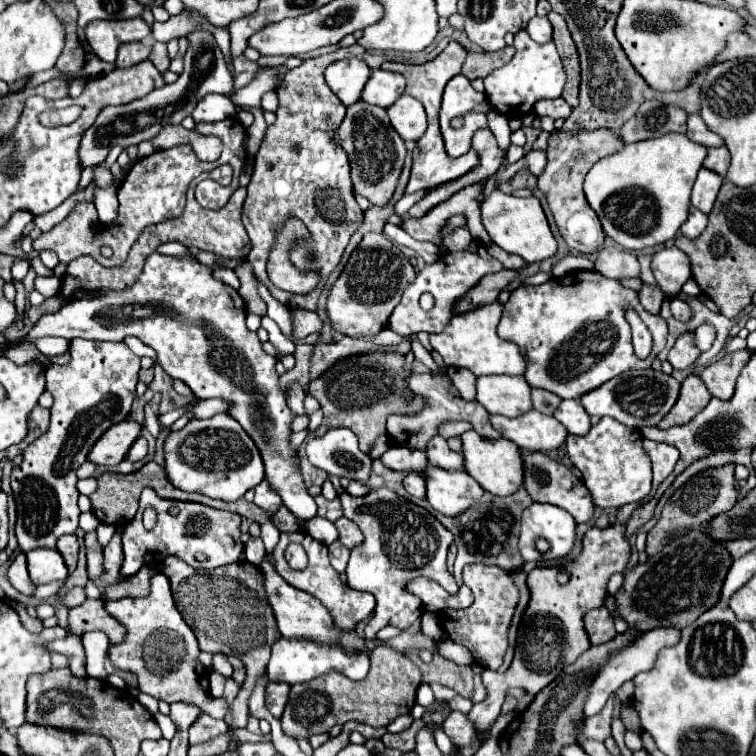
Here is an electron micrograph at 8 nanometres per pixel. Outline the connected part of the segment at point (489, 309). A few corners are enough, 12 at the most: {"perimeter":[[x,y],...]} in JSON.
{"perimeter":[[502,304],[456,314],[430,346],[476,376],[524,374],[496,334]]}

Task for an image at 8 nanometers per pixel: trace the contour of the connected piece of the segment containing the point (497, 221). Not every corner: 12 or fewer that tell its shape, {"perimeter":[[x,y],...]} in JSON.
{"perimeter":[[494,190],[480,206],[490,240],[528,264],[556,254],[536,196]]}

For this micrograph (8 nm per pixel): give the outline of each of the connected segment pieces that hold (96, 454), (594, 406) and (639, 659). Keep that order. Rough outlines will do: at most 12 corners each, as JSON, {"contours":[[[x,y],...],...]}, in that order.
{"contours":[[[128,420],[104,432],[88,462],[120,464],[140,424]],[[628,370],[590,390],[580,404],[640,430],[658,426],[680,382]],[[676,628],[650,630],[598,672],[584,716],[598,714],[626,680],[654,666]]]}

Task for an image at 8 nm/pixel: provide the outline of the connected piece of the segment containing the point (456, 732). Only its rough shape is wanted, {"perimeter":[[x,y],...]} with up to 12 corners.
{"perimeter":[[452,710],[442,724],[454,746],[480,742],[468,714]]}

